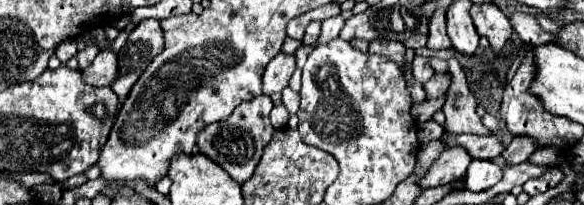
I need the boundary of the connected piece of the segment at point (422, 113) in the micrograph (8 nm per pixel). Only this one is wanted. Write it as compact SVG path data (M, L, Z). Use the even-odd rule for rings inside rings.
M446 94L433 100L425 100L411 108L411 116L419 123L432 119L433 114L440 110L446 100Z

